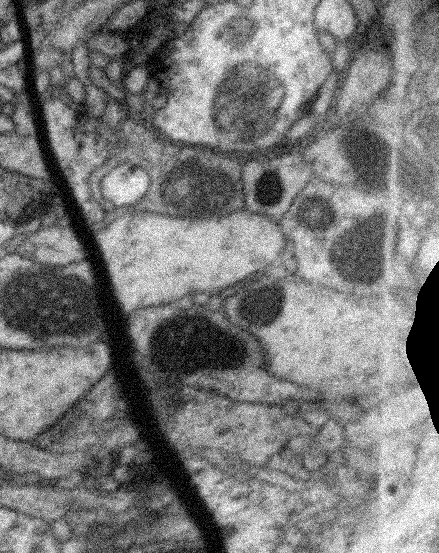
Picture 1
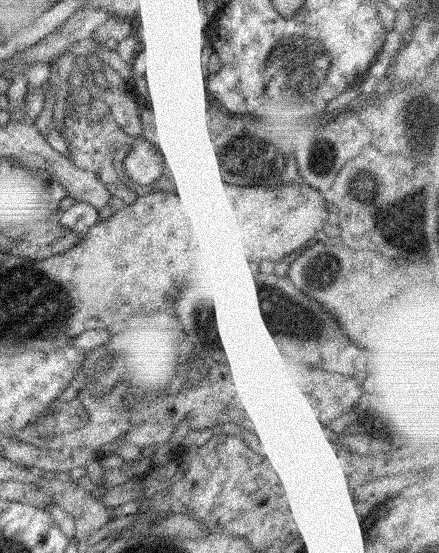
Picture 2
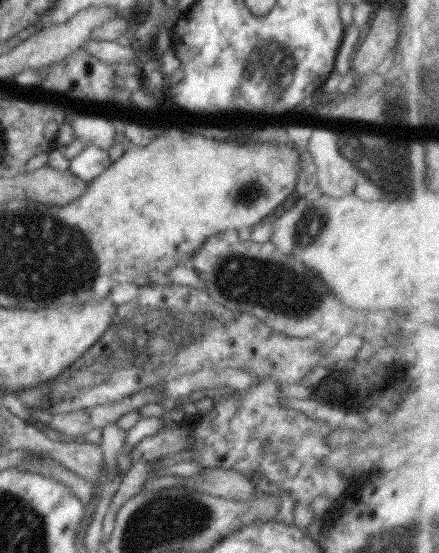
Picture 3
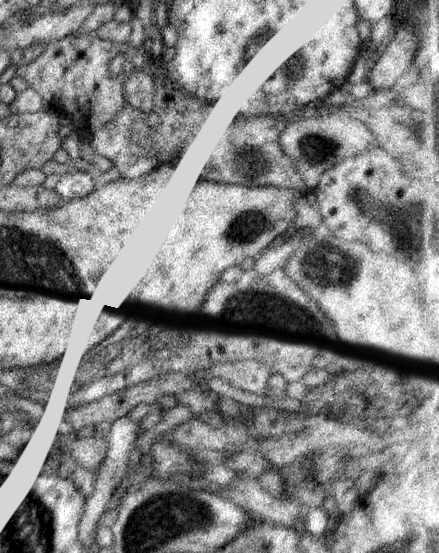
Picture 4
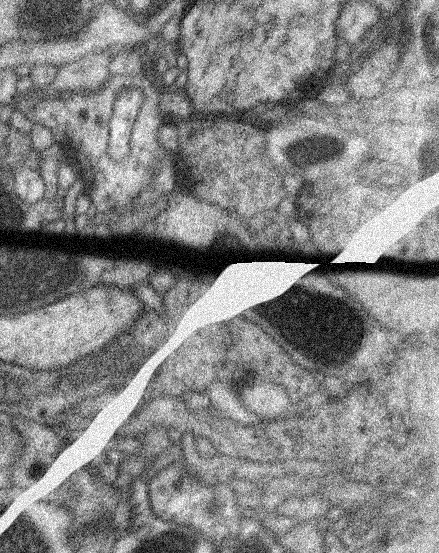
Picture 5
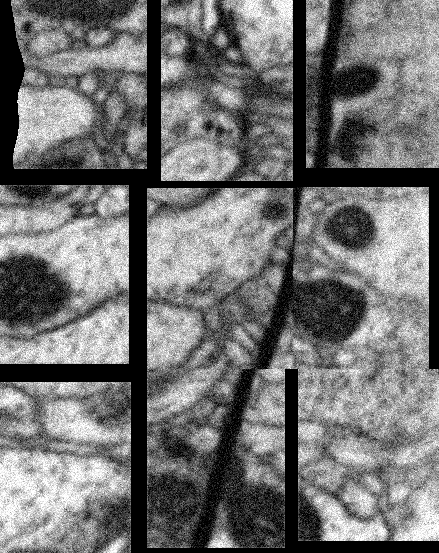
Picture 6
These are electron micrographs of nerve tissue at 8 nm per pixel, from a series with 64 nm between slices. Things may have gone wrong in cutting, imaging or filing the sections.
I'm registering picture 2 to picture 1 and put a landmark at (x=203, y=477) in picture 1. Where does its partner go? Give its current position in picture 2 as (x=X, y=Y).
(x=229, y=455)

